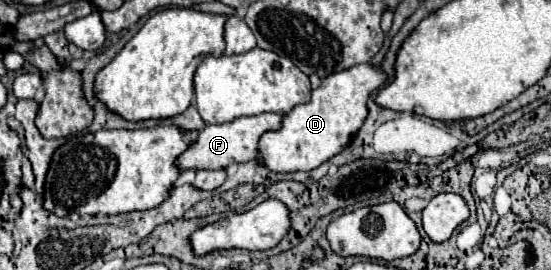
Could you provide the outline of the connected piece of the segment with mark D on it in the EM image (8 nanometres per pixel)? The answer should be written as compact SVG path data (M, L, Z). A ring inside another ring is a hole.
M369 63L327 75L323 83L313 91L309 103L293 107L283 115L279 129L271 129L261 135L257 161L275 173L313 171L351 143L367 117L369 95L379 89L385 79L387 75Z

